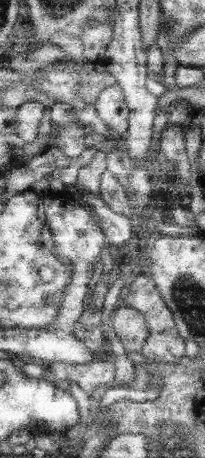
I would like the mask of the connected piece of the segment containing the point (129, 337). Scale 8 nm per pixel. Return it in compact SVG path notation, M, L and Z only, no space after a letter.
M129 306L116 307L111 322L124 350L141 353L145 340L149 336L145 316Z

